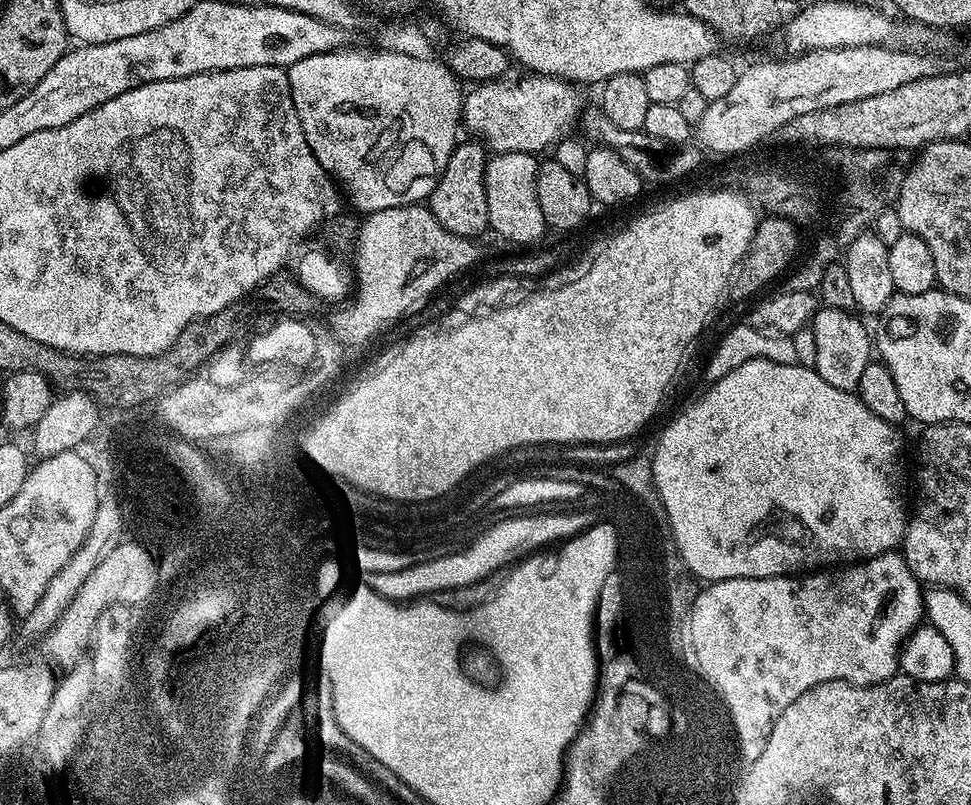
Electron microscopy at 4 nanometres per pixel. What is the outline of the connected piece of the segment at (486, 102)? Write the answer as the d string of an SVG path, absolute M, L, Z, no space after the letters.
M540 73L522 78L508 76L483 81L465 93L461 123L468 134L480 139L491 153L533 153L553 147L581 117L584 102L581 89L571 81Z

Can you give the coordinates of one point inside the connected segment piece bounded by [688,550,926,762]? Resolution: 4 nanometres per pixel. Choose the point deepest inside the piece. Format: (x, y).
(760, 642)

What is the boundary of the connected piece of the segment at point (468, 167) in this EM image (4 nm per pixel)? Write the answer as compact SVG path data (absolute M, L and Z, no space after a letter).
M468 138L468 141L457 143L450 154L450 162L446 162L446 170L438 178L434 190L429 194L426 206L450 230L459 236L480 238L483 232L489 231L488 211L486 210L486 186L484 185L484 171L490 159L483 143Z

